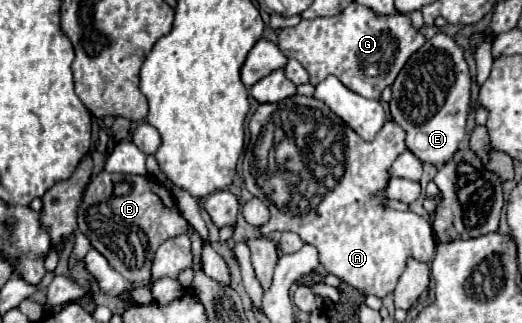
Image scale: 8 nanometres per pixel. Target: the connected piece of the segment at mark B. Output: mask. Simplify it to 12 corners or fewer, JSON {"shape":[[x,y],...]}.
{"shape":[[100,171],[78,229],[132,283],[138,305],[156,249],[186,233],[172,193]]}

